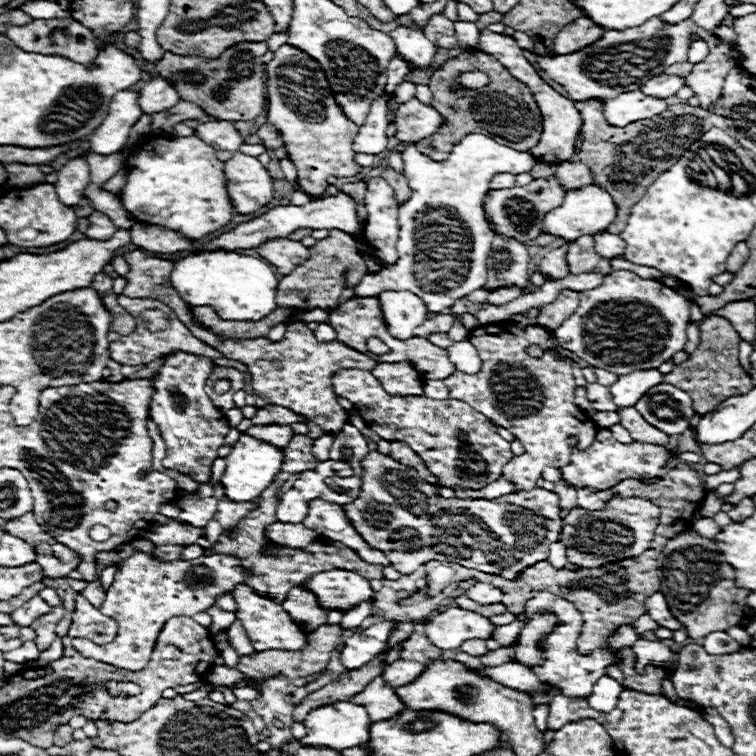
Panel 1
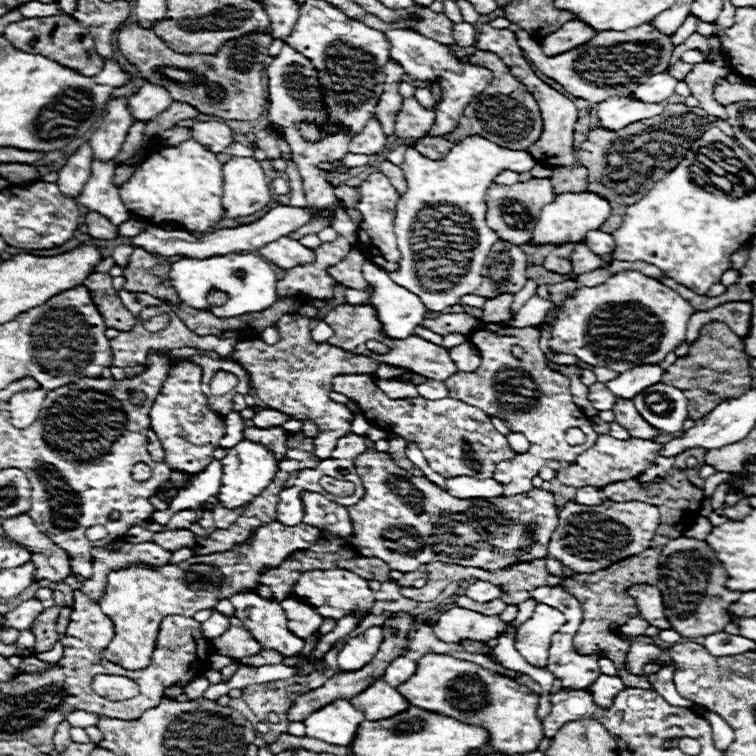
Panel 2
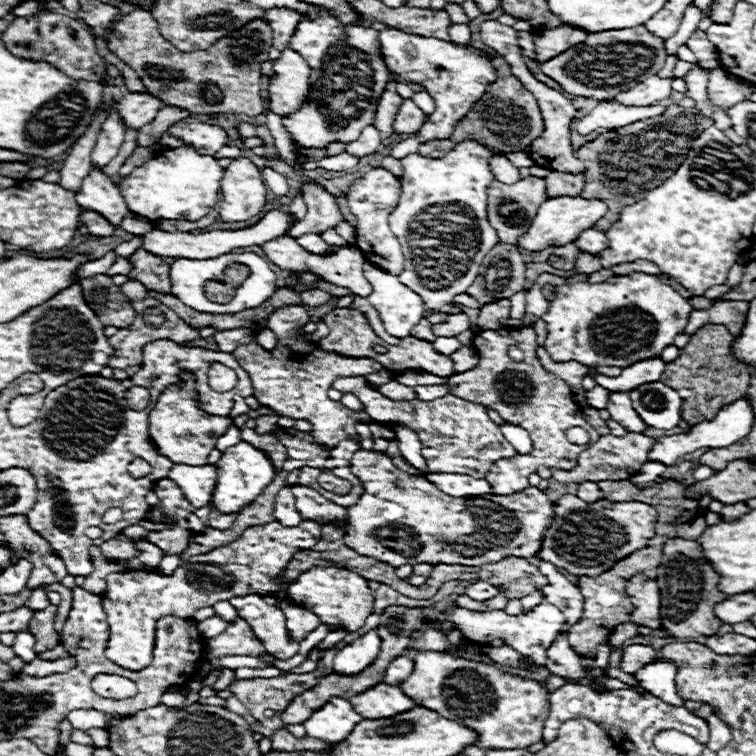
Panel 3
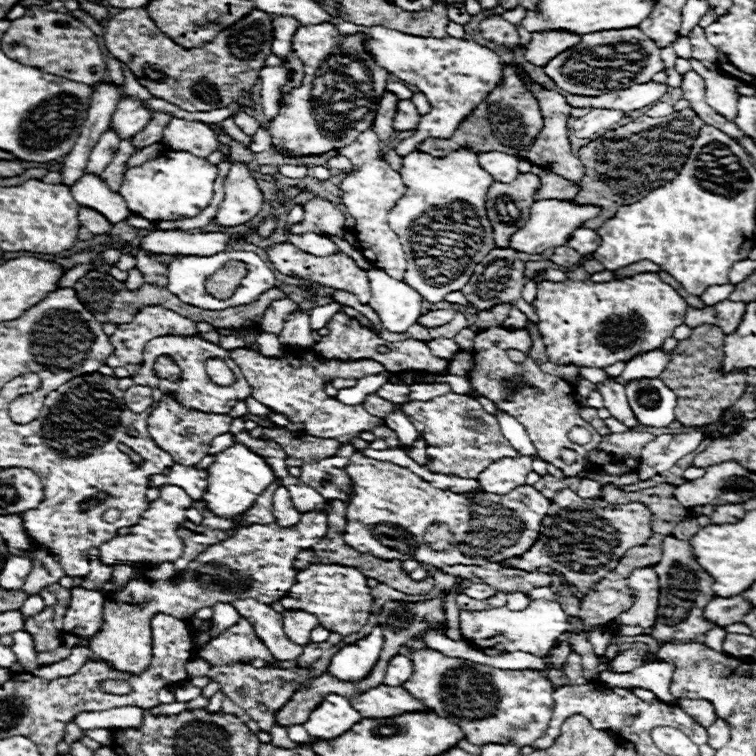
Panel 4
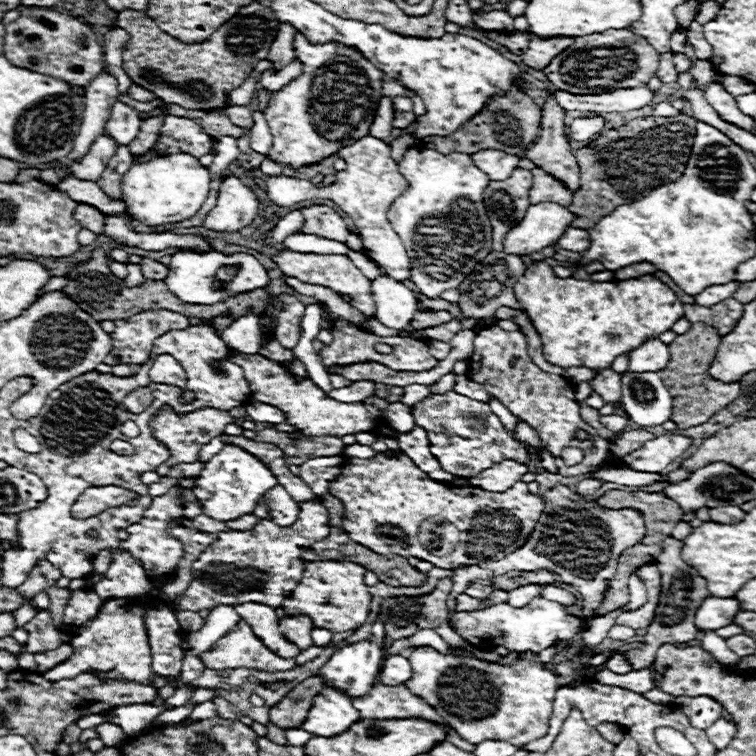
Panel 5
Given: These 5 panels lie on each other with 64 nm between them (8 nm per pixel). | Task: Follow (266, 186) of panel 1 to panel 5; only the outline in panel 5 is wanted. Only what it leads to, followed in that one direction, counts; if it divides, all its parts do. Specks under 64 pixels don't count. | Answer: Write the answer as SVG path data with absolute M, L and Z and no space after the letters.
M238 176L222 180L216 206L206 214L204 226L218 232L234 232L248 226L258 212L258 198Z

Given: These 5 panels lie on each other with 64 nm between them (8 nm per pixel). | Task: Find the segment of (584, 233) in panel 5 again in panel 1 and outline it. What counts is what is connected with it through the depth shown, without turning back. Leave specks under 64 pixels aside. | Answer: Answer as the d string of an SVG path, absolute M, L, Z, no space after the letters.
M594 234L594 248L602 258L618 258L626 250L626 242L618 234Z

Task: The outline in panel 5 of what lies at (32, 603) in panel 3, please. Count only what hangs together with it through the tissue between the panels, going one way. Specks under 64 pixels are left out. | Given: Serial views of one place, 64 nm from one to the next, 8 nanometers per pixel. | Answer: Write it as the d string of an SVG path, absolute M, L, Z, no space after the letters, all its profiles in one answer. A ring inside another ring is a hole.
M25 601L18 610L14 612L18 626L24 626L30 618L33 618L38 613L38 610L31 604L30 601ZM18 610L20 610L20 614L18 614Z

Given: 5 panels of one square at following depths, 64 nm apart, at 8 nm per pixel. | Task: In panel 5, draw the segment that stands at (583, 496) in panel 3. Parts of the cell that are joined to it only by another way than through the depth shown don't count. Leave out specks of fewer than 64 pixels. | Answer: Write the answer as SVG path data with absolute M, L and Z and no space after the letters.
M584 478L584 480L580 480L578 482L578 486L576 486L576 492L580 494L580 496L590 496L590 494L594 494L598 488L600 488L600 480L594 480L594 478Z

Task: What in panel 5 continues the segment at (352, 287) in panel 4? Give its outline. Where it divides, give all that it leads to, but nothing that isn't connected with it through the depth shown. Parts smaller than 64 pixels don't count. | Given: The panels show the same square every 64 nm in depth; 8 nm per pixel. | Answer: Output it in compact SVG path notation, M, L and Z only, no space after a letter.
M278 250L278 254L272 256L276 262L278 270L286 276L298 278L308 284L320 284L326 288L332 288L334 292L342 292L352 296L352 306L364 312L366 316L374 316L374 306L372 306L372 294L370 294L370 280L352 264L352 260L344 254L332 254L332 256L318 256L318 254L304 254L304 252L294 252L294 250Z

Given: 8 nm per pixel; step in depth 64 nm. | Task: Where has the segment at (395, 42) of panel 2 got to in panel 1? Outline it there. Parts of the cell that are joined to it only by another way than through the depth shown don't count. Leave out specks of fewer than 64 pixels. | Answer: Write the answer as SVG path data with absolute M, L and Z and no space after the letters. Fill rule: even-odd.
M402 26L390 34L392 40L396 42L396 54L408 58L408 62L414 64L416 68L430 66L436 54L436 46L432 46L432 42L426 40L418 26ZM480 72L464 74L464 76L462 76L462 84L464 84L466 88L480 88L480 86L486 86L486 84L488 84L488 76L486 76L486 74L480 74Z

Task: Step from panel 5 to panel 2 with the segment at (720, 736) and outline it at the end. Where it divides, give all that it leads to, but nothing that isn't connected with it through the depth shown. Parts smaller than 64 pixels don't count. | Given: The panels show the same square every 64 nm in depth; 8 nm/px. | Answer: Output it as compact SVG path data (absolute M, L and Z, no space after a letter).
M706 710L704 718L710 722L712 726L712 734L714 734L714 742L716 742L716 748L720 750L726 750L726 746L730 746L734 742L734 732L732 728L712 710Z

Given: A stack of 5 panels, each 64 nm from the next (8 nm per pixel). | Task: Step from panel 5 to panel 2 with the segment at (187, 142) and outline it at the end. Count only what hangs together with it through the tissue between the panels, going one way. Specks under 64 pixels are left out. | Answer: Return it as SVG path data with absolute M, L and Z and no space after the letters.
M196 122L196 128L192 128L192 136L212 152L222 152L236 142L232 128L224 122Z

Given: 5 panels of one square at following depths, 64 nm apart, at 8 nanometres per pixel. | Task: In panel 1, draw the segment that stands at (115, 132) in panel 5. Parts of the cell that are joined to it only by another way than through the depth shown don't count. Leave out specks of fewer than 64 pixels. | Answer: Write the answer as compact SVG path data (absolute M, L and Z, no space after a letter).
M162 76L148 80L140 90L140 106L144 114L156 114L168 110L168 106L176 106L176 102L180 102L176 88Z

